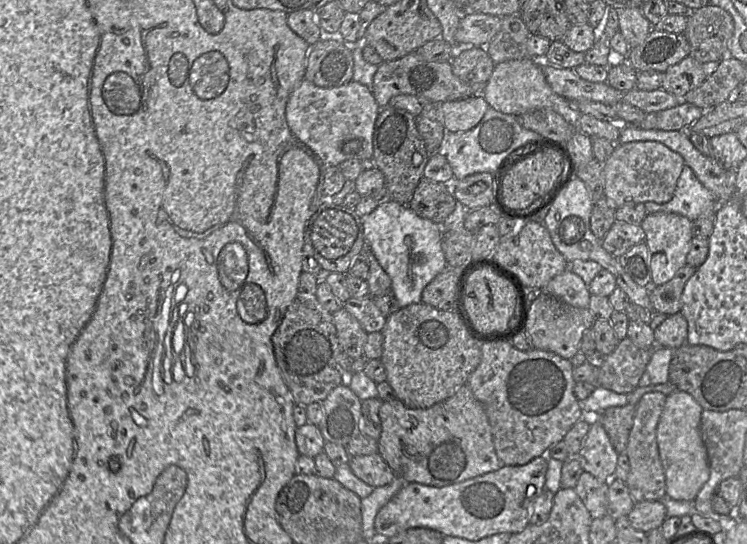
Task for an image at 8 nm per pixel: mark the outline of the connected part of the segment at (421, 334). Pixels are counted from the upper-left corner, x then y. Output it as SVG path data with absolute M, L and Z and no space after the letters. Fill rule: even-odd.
M424 303L410 304L406 307L400 308L395 313L386 317L386 323L380 332L382 333L384 339L383 351L380 360L386 370L386 382L393 389L395 398L410 408L429 408L434 404L453 396L459 387L467 383L469 375L477 368L481 361L481 346L483 343L479 343L470 337L463 323L453 310L440 310Z

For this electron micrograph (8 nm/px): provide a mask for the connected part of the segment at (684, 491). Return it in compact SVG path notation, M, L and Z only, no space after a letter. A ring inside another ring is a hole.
M678 389L667 395L657 425L656 440L665 472L666 495L675 500L694 501L710 477L708 452L700 432L703 410L693 396Z

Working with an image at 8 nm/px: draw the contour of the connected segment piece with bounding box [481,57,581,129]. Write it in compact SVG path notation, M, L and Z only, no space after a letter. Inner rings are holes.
M528 57L496 64L481 94L490 107L502 113L518 116L532 110L547 108L560 114L577 129L581 113L567 99L551 89L538 59Z

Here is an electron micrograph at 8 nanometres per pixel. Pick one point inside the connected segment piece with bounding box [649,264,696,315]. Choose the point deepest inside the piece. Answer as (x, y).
(667, 298)

